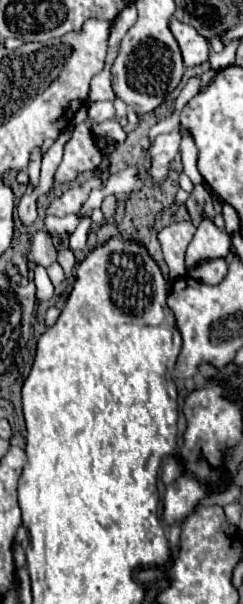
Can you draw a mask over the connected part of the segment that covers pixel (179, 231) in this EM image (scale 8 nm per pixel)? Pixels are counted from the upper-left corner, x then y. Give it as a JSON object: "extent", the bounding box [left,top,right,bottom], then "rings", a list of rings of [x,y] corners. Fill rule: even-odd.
{"extent":[159,221,197,281],"rings":[[[179,221],[159,231],[159,241],[169,265],[169,277],[175,281],[185,275],[185,249],[191,243],[197,227],[191,221]]]}

